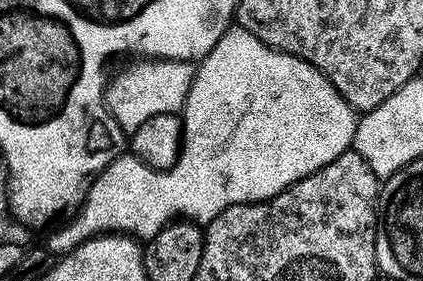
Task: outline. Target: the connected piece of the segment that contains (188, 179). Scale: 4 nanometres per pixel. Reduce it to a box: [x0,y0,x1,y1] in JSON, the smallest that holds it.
[46,28,358,255]

